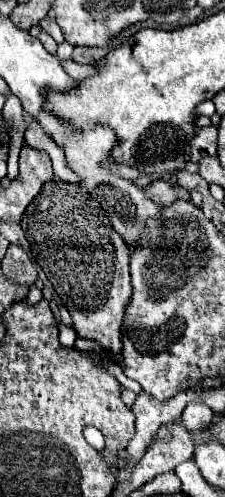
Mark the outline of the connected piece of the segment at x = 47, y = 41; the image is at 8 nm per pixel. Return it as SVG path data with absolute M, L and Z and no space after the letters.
M31 26L29 32L31 32L35 38L41 40L41 44L45 46L45 50L47 50L49 54L55 54L55 50L57 50L57 42L55 42L55 40L45 32L45 30L41 30L39 26Z

